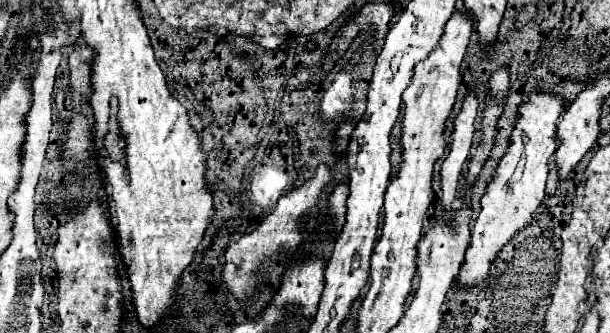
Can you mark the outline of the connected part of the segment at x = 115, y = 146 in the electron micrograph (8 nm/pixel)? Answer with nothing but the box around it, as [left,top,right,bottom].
[105,121,123,161]

